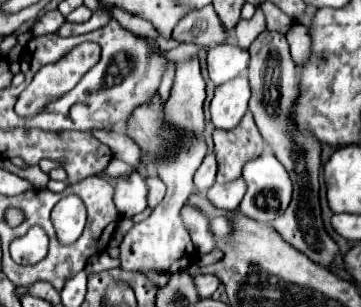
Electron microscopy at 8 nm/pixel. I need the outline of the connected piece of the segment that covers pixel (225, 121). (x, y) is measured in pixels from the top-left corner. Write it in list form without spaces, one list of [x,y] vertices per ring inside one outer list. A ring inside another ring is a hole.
[[[244,75],[236,77],[232,83],[216,87],[214,99],[210,103],[214,127],[224,131],[234,129],[246,115],[248,101],[250,101],[250,85]]]

